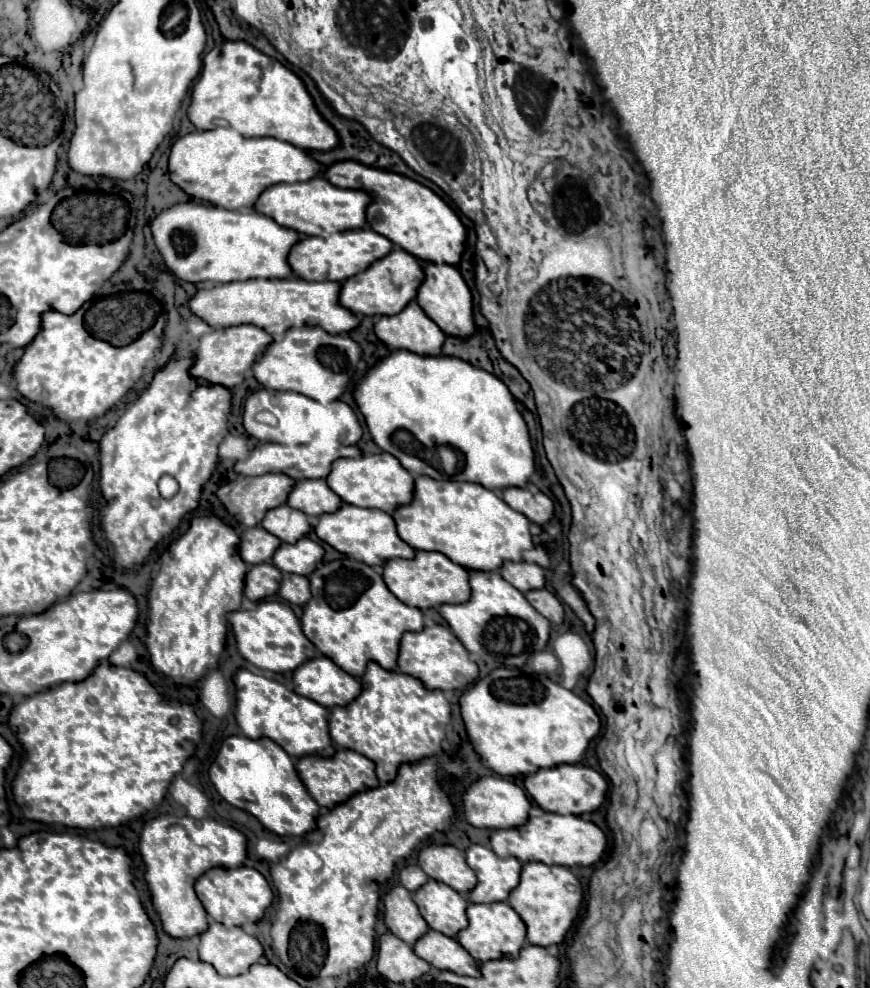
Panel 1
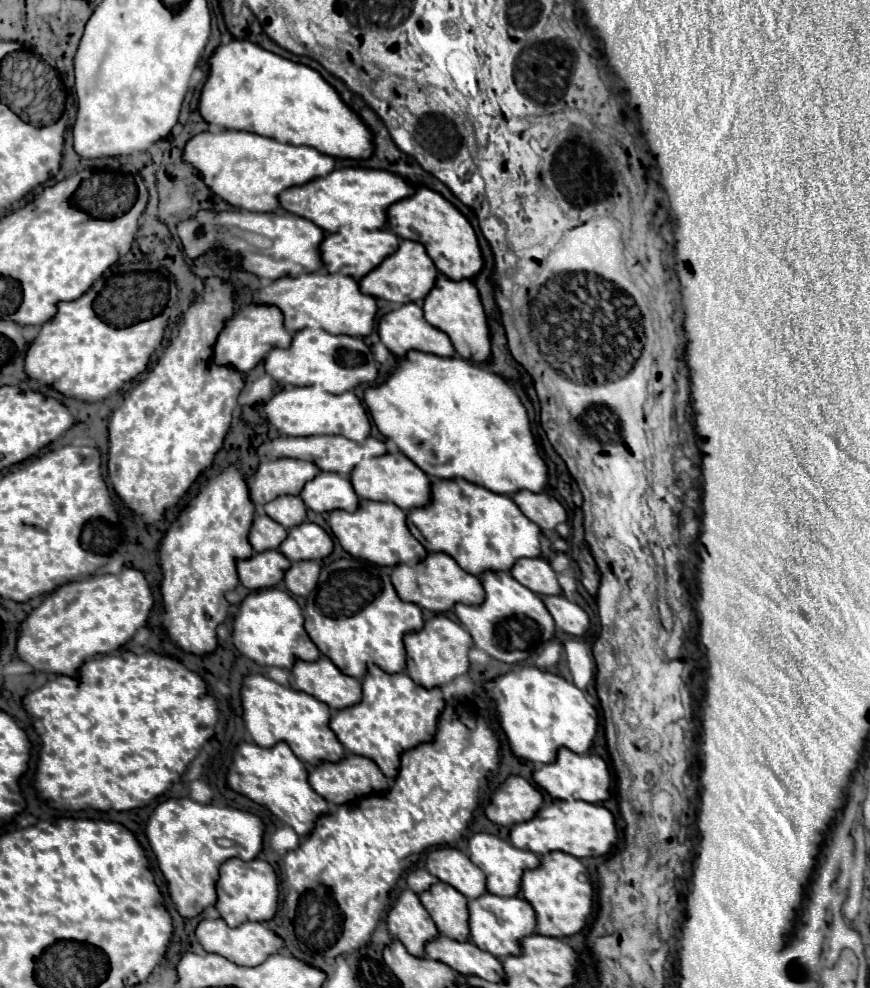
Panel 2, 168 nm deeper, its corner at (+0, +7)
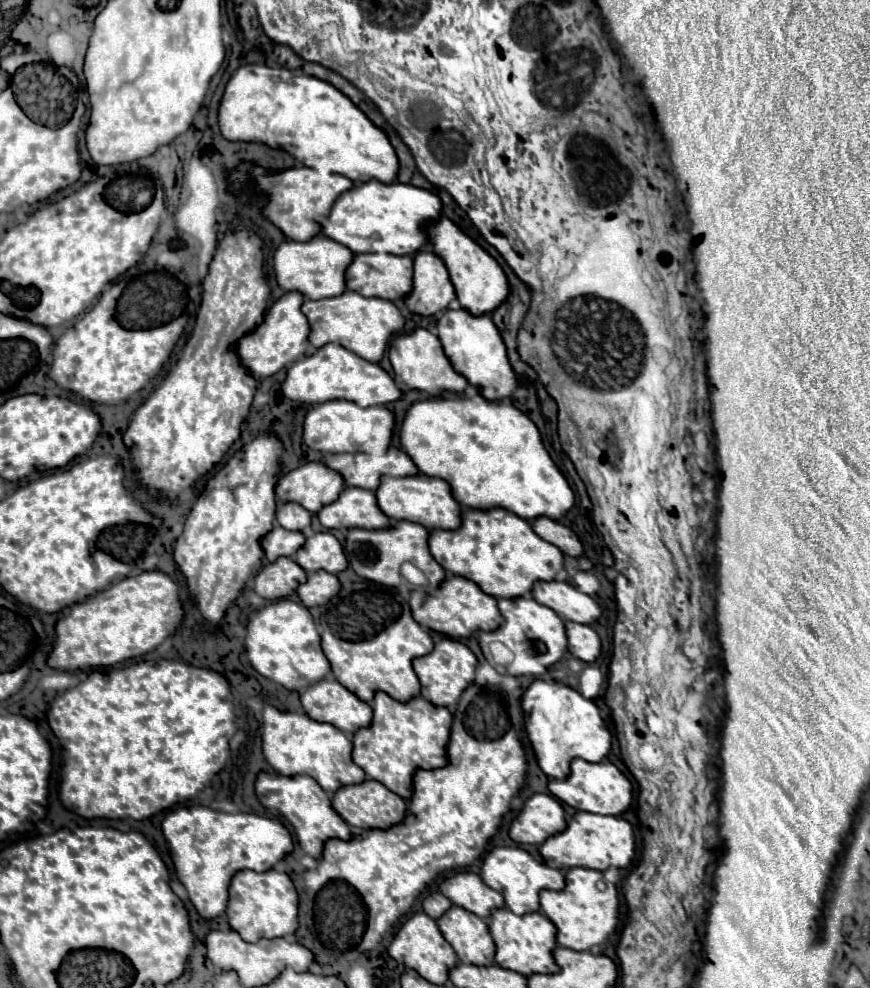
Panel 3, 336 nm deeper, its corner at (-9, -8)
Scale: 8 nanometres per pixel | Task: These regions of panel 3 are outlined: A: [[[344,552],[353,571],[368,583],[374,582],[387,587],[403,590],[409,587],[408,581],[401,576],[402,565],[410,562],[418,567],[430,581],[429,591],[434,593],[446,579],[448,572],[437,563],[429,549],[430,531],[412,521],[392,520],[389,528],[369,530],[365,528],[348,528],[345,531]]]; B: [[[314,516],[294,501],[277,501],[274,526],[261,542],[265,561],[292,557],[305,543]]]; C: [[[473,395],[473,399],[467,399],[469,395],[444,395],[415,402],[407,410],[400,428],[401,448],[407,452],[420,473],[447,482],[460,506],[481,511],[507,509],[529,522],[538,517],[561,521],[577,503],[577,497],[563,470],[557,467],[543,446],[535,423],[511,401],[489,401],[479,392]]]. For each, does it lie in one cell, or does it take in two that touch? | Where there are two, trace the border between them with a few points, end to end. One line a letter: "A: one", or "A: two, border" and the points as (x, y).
A: one
B: two, border (275, 523), (289, 530), (300, 530), (306, 533)
C: one

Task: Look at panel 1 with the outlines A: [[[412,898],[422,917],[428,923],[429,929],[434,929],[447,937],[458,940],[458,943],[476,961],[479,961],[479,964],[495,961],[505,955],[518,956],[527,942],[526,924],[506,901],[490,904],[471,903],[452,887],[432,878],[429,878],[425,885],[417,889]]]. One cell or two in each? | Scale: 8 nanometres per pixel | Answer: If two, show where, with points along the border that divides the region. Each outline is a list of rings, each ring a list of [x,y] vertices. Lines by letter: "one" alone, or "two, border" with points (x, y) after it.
A: two, border (468, 902), (465, 908), (468, 923), (455, 937)

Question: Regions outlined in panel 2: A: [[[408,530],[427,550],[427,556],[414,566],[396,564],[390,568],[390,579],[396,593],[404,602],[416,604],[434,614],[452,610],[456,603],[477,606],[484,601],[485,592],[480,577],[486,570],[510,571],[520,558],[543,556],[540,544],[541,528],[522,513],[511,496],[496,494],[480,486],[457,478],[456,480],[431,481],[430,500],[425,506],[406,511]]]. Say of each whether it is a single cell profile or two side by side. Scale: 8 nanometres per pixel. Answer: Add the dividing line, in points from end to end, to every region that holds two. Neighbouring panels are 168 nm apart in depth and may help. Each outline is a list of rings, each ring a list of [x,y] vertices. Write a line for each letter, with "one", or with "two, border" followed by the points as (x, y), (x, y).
A: two, border (427, 553), (430, 551), (443, 551), (465, 571), (479, 577)

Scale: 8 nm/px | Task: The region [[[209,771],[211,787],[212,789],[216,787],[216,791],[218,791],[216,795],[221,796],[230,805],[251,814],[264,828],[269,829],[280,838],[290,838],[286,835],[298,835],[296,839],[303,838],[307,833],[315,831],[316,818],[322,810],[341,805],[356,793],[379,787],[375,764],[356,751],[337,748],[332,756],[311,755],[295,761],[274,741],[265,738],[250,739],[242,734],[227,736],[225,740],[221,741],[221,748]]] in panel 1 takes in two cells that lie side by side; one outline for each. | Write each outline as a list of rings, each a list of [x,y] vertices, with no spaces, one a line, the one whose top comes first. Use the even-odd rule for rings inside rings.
[[[236,734],[221,741],[221,748],[209,769],[209,779],[212,789],[216,787],[218,791],[216,795],[251,814],[270,832],[280,838],[298,835],[296,839],[301,839],[307,833],[315,831],[316,818],[322,808],[312,799],[300,780],[295,762],[282,747],[270,739],[255,740]]]
[[[337,748],[334,755],[328,757],[319,755],[302,757],[302,759],[297,759],[295,764],[300,780],[306,786],[312,799],[321,805],[322,810],[341,805],[356,793],[379,787],[375,764],[364,755],[356,751],[349,751],[349,749]]]

